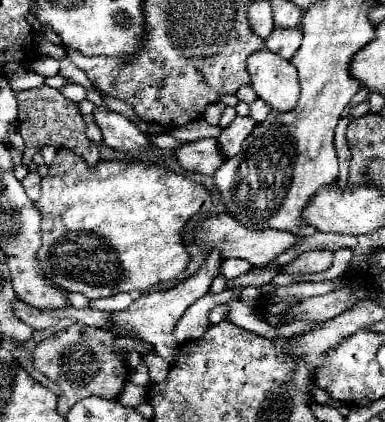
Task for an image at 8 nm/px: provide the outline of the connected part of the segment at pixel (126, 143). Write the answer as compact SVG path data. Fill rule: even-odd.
M97 105L93 111L93 117L103 133L103 141L109 147L121 149L121 151L137 151L149 145L149 139L137 129L137 125L133 125L121 113L109 111L105 105Z

